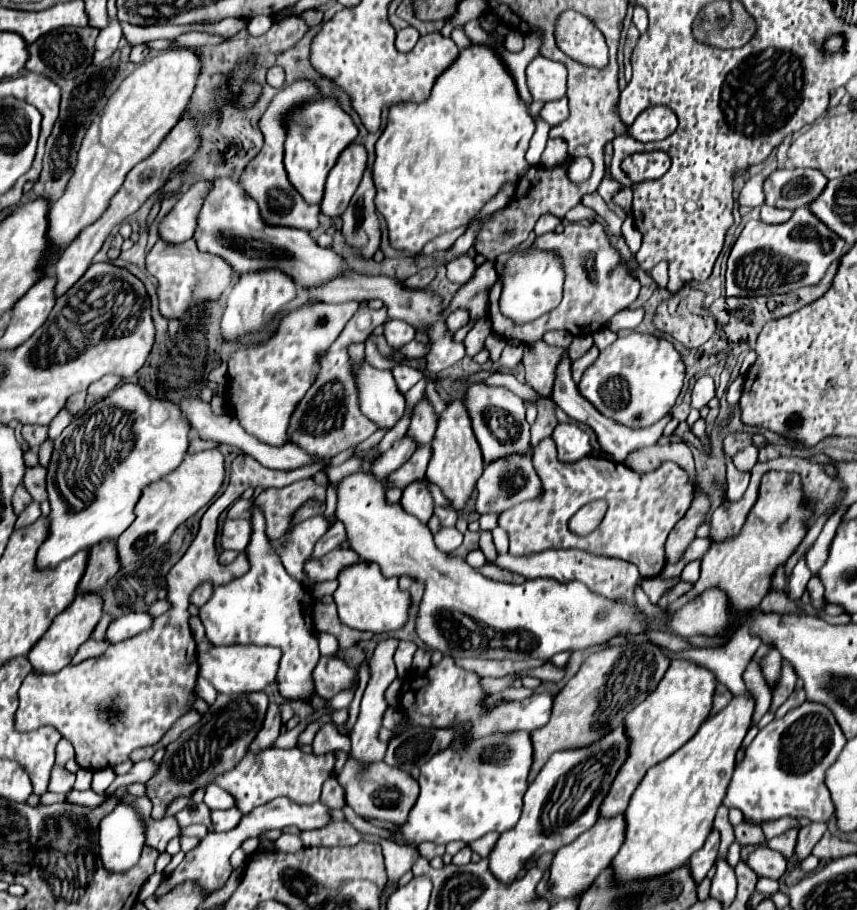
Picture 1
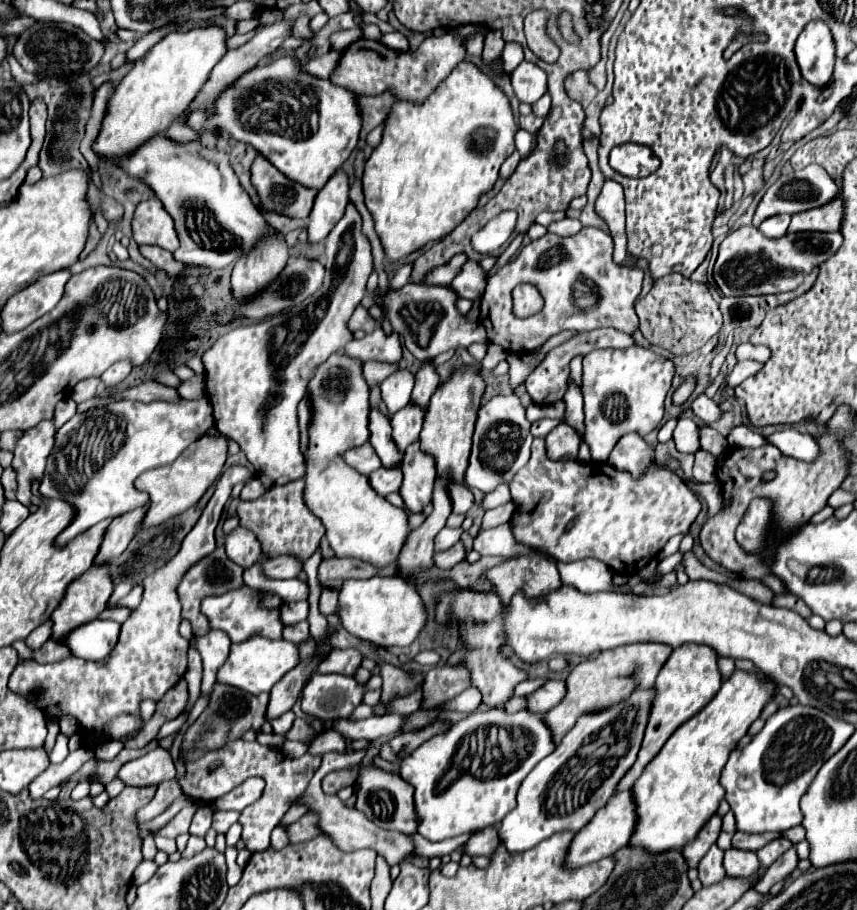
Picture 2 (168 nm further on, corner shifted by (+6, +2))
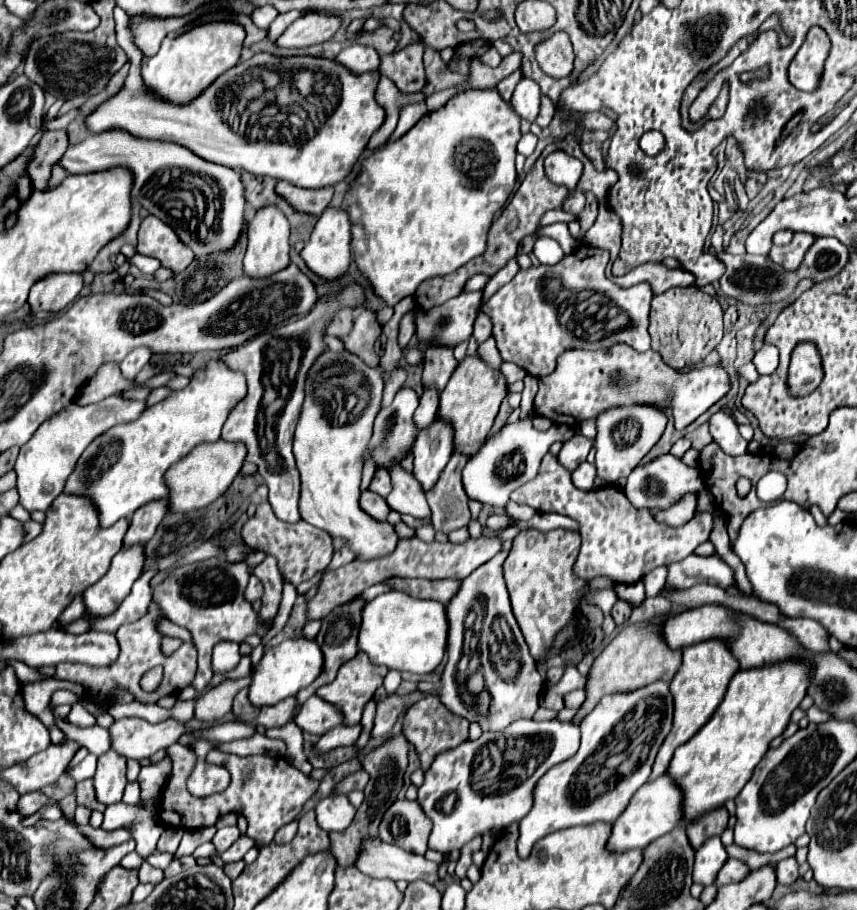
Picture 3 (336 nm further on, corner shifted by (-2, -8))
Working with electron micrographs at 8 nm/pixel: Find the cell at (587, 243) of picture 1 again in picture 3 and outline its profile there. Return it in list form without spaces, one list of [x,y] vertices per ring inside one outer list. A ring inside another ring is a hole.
[[[581,245],[579,251],[573,251],[571,255],[565,255],[557,265],[553,267],[547,267],[547,265],[539,265],[539,267],[529,267],[525,271],[519,271],[507,285],[503,285],[485,305],[481,311],[485,311],[491,321],[493,321],[493,337],[497,341],[497,349],[503,357],[503,361],[511,361],[511,363],[517,363],[519,367],[523,367],[527,373],[531,373],[533,377],[545,377],[549,375],[553,369],[555,369],[555,359],[565,351],[565,349],[603,349],[603,347],[609,347],[613,343],[627,343],[631,345],[635,351],[647,351],[651,347],[651,339],[649,339],[649,333],[647,333],[647,327],[649,327],[649,303],[651,303],[651,297],[653,297],[653,291],[651,291],[651,285],[649,283],[639,283],[635,287],[629,287],[629,289],[623,289],[619,285],[615,285],[611,279],[605,277],[605,267],[609,263],[609,251],[599,251],[599,249],[591,249],[587,245]]]

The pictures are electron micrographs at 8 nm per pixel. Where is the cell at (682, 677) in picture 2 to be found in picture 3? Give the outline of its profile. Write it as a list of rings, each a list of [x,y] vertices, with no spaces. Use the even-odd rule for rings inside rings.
[[[719,639],[707,641],[707,643],[697,643],[697,645],[687,647],[683,651],[683,663],[671,681],[671,695],[673,695],[673,709],[675,709],[673,727],[671,727],[667,739],[663,741],[659,755],[655,757],[651,781],[655,781],[657,777],[661,777],[667,771],[667,765],[673,757],[673,751],[679,745],[687,743],[711,719],[711,715],[715,713],[715,709],[719,707],[719,703],[725,697],[729,681],[733,679],[733,675],[737,671],[739,671],[739,663],[731,655],[731,651],[725,647],[725,643]]]

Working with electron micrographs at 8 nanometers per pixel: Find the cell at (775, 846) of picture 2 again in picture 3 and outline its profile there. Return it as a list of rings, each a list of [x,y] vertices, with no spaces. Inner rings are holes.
[[[787,857],[787,859],[779,861],[777,867],[775,867],[775,871],[777,871],[777,883],[791,885],[799,877],[797,869],[799,869],[799,865],[797,865],[795,857]]]

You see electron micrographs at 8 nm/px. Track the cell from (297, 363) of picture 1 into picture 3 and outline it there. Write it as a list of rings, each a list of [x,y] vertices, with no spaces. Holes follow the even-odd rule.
[[[351,279],[337,293],[321,297],[305,317],[299,317],[297,321],[287,325],[273,327],[223,357],[223,363],[231,371],[241,371],[245,375],[249,391],[229,411],[221,439],[241,441],[247,445],[247,461],[257,465],[259,475],[269,487],[269,503],[275,515],[283,521],[299,521],[301,479],[293,457],[293,433],[305,399],[303,385],[307,371],[311,369],[311,363],[315,363],[315,359],[327,349],[325,329],[329,327],[335,311],[363,307],[365,299],[365,287],[359,281]]]

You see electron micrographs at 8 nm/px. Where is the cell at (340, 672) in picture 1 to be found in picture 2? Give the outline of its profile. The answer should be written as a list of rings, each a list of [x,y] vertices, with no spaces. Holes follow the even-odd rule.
[[[315,673],[301,693],[301,709],[321,721],[349,717],[365,689],[381,689],[381,675],[371,675],[369,683],[361,687],[353,677]]]

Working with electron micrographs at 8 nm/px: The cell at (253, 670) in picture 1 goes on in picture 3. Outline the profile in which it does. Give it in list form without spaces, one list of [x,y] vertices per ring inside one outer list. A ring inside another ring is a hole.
[[[311,639],[285,641],[273,649],[265,651],[261,661],[253,667],[251,683],[247,687],[249,699],[257,707],[275,705],[287,697],[295,695],[299,689],[307,687],[309,683],[313,683],[317,679],[317,675],[321,673],[321,667],[323,667],[323,653],[315,641],[311,641]]]

